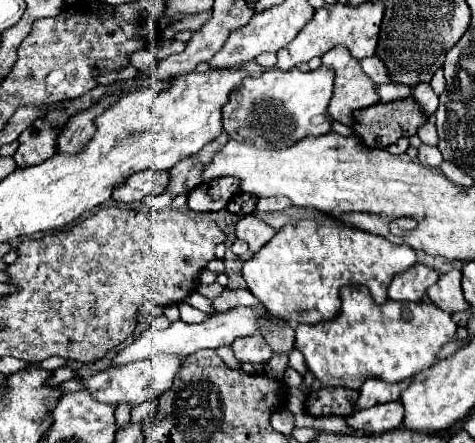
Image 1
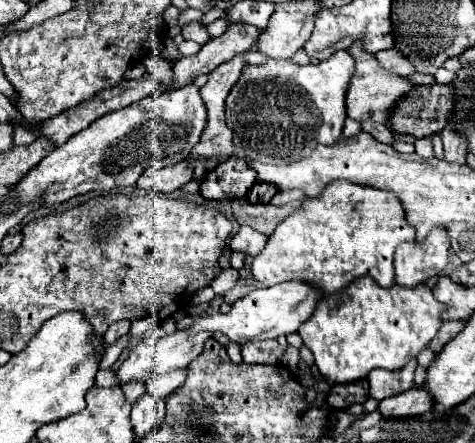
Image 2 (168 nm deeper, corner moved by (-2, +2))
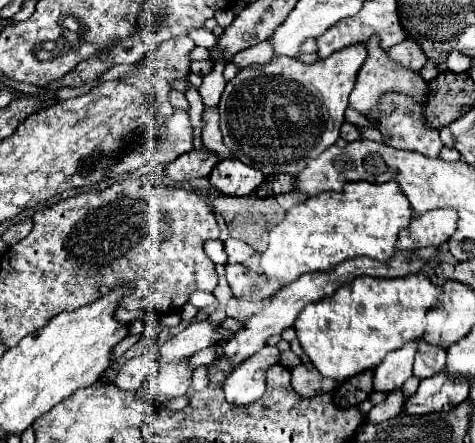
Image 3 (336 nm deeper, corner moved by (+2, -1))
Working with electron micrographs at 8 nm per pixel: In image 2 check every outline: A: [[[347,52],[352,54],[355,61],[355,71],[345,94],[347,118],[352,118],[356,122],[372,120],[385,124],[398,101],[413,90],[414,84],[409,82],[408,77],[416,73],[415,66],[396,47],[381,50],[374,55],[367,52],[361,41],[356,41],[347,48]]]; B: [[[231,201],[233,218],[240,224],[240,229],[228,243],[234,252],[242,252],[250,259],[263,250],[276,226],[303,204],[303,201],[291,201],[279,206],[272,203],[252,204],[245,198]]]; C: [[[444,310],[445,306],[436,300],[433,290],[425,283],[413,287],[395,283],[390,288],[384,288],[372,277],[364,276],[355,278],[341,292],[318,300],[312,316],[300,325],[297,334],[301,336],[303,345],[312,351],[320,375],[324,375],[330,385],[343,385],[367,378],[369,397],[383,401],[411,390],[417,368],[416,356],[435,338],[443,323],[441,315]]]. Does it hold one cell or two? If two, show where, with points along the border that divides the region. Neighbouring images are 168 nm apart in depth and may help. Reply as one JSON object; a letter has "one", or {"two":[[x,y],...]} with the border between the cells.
{"A":{"two":[[375,55],[376,60],[385,68],[407,77]]},"B":{"two":[[240,227],[242,225],[250,225],[267,237]]},"C":{"two":[[414,360],[398,369],[374,368],[367,377]]}}

